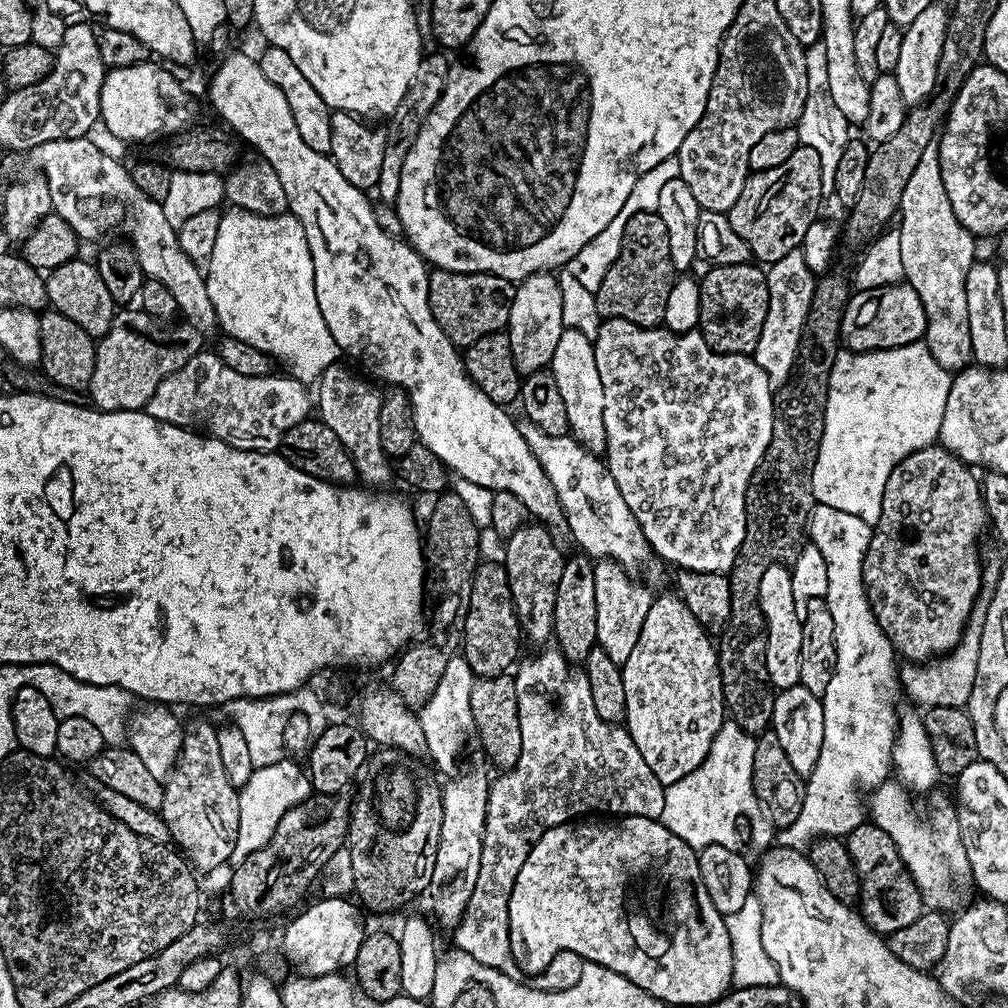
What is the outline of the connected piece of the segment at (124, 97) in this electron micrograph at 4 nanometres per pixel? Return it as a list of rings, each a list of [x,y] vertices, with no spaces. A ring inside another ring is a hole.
[[[160,62],[110,68],[104,73],[100,95],[102,128],[116,140],[152,140],[155,136],[172,138],[193,123],[192,100],[188,92]]]

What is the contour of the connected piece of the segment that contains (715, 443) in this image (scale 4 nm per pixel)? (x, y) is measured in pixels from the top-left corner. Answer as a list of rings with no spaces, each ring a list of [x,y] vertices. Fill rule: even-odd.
[[[608,318],[598,328],[592,349],[594,350],[594,362],[598,362],[598,378],[602,378],[602,394],[605,398],[605,405],[602,407],[602,421],[605,423],[603,455],[606,457],[606,463],[614,482],[618,482],[618,490],[622,490],[622,498],[626,498],[626,506],[630,506],[634,518],[638,518],[638,526],[642,526],[642,534],[646,534],[653,553],[659,559],[661,556],[668,564],[677,564],[675,567],[685,572],[731,573],[730,570],[735,566],[736,560],[738,564],[738,553],[741,546],[744,545],[748,529],[746,526],[746,494],[750,486],[750,478],[754,474],[754,470],[758,470],[758,466],[766,454],[766,446],[770,446],[770,438],[774,430],[773,385],[768,383],[766,374],[762,374],[761,369],[754,370],[754,380],[758,376],[758,390],[754,384],[754,386],[750,386],[750,392],[744,392],[744,394],[728,392],[728,396],[738,396],[738,400],[720,400],[720,394],[714,400],[714,392],[716,392],[714,386],[704,384],[704,378],[708,378],[712,374],[710,360],[704,360],[702,356],[710,358],[708,351],[710,354],[715,354],[716,351],[708,345],[706,338],[698,330],[676,335],[664,326],[643,328],[634,322],[626,322],[622,318]],[[708,392],[712,392],[712,398],[704,400],[702,396]]]

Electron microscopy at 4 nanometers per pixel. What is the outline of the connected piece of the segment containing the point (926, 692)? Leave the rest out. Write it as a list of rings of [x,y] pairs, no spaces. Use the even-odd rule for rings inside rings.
[[[981,598],[972,607],[968,625],[964,627],[962,638],[951,652],[929,662],[908,662],[899,669],[898,684],[916,704],[924,704],[925,709],[934,706],[954,706],[964,708],[971,701],[974,690],[974,674],[978,670],[978,650],[982,638],[982,626],[988,609],[987,599]]]

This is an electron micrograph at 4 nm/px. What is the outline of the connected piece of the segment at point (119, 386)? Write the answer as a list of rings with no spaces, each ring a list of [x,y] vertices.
[[[132,310],[117,311],[109,330],[96,340],[94,374],[86,392],[92,395],[91,403],[102,412],[138,412],[147,409],[158,382],[174,374],[174,370],[186,366],[186,362],[190,362],[190,358],[197,356],[205,347],[205,335],[187,322],[158,326],[151,316],[128,311]]]

